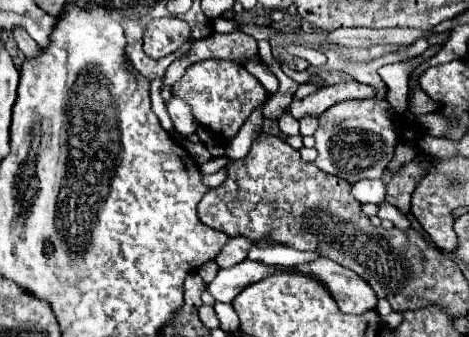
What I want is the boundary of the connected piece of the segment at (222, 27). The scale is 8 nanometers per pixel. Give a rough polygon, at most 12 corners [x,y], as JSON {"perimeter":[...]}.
{"perimeter":[[218,17],[212,21],[213,30],[229,33],[237,30],[237,22]]}

